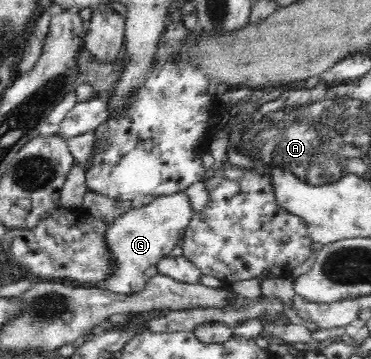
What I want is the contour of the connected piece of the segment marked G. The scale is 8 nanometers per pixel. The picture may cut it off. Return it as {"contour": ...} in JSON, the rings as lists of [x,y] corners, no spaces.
{"contour":[[[183,191],[158,195],[147,205],[119,214],[106,231],[106,240],[116,261],[116,272],[111,279],[105,281],[105,289],[125,295],[141,292],[148,279],[143,274],[145,270],[168,256],[184,237],[195,213],[191,197],[187,191]]]}

